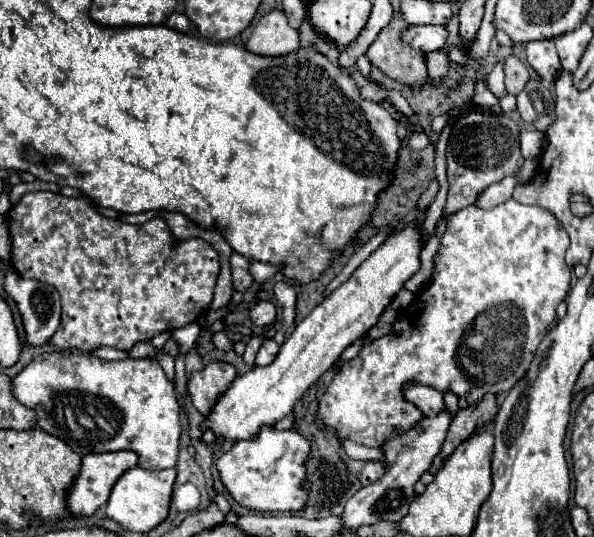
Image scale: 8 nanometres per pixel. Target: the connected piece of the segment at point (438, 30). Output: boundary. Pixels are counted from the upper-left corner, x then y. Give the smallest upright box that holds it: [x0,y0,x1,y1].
[400,25,448,53]

